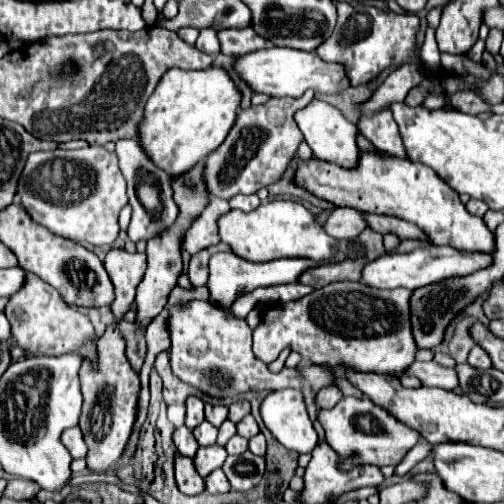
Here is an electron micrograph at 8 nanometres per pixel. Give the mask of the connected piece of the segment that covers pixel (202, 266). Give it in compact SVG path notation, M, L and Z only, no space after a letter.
M218 243L214 247L208 247L208 249L202 249L200 253L196 253L192 259L190 259L190 267L188 267L188 277L190 277L190 283L192 285L204 285L208 281L208 259L214 255L214 253L220 253L220 251L230 251L230 247L226 243Z

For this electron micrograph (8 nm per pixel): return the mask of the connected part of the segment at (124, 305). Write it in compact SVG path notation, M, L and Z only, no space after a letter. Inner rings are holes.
M110 249L106 253L104 265L116 289L112 313L120 319L132 305L136 287L144 277L146 253L128 253L126 249Z

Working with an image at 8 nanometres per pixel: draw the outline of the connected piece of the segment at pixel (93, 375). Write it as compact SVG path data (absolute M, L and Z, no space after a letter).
M108 327L96 345L98 345L98 361L96 363L86 361L82 363L80 369L80 387L84 395L80 427L86 427L86 437L88 437L88 455L86 455L88 469L94 473L104 473L112 465L116 465L132 433L140 379L138 373L132 371L124 355L124 339L118 335L116 327Z

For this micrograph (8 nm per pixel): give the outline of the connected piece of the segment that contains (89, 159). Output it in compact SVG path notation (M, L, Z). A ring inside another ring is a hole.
M100 145L76 151L54 149L30 153L16 187L16 199L32 221L80 245L112 245L120 231L118 213L128 203L126 181L120 173L116 153Z

